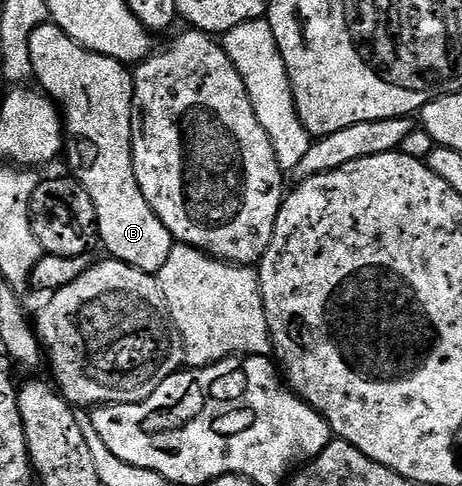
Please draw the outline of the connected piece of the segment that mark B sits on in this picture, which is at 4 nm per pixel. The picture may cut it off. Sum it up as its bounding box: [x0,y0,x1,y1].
[28,21,175,273]

